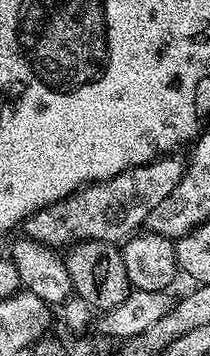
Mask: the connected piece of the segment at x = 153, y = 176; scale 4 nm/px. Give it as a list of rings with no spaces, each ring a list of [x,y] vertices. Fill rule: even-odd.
[[[180,155],[157,157],[110,179],[97,181],[95,185],[85,185],[77,193],[34,211],[22,222],[23,236],[57,251],[77,245],[79,241],[123,242],[133,236],[147,222],[150,211],[178,187],[186,161],[176,156]]]

